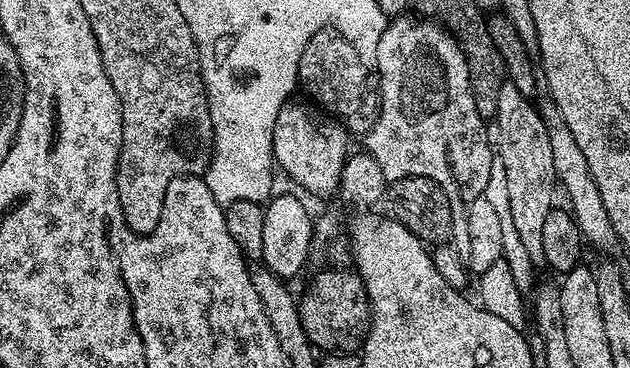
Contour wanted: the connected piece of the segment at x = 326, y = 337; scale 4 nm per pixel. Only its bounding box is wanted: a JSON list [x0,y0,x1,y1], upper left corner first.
[299,268,369,352]

